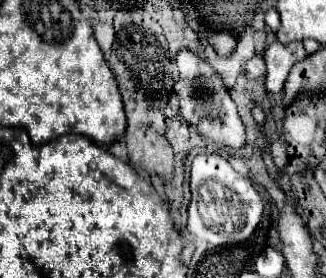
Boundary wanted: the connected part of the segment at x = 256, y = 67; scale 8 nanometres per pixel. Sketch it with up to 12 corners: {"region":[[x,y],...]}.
{"region":[[254,55],[246,63],[246,77],[264,75],[264,59]]}

